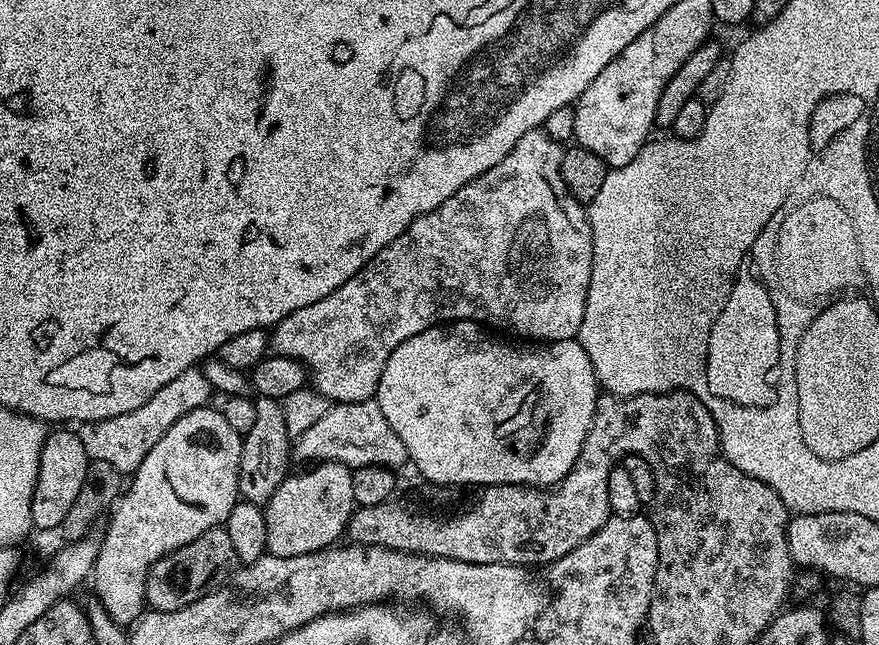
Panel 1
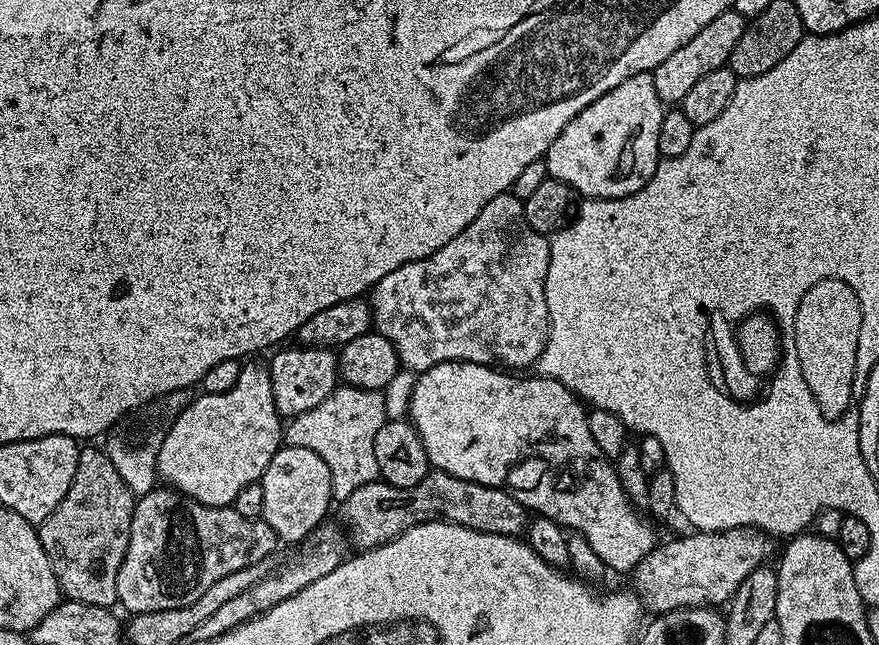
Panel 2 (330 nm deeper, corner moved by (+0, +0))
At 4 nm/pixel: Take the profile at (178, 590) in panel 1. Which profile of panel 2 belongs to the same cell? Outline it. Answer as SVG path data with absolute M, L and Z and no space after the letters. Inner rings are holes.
M157 486L134 506L126 558L118 570L119 607L135 614L190 606L218 578L269 559L276 547L274 530L262 518L242 518L235 506L206 506L174 488Z

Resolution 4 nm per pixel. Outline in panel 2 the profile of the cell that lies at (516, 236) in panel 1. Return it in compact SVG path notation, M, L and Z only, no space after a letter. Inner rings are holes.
M511 191L503 192L498 198L490 198L490 202L486 202L486 206L482 206L478 218L474 218L474 222L470 222L470 226L466 226L466 230L462 230L462 234L458 234L458 238L450 238L450 242L446 242L446 246L442 246L442 250L434 250L434 254L430 254L424 260L410 262L406 266L398 266L398 270L386 274L386 278L379 280L370 289L372 322L375 331L381 332L386 338L390 338L390 342L398 354L401 365L407 371L409 368L412 374L419 374L430 370L430 366L438 366L442 362L454 362L455 360L499 366L504 370L531 369L528 367L531 364L533 367L539 361L542 350L546 346L546 338L548 337L546 270L550 266L549 243L550 240L547 235L535 232L531 228L524 213L524 201L520 200L517 196L513 196Z

